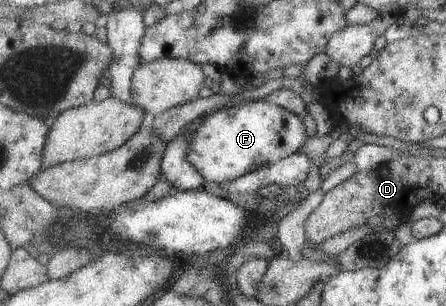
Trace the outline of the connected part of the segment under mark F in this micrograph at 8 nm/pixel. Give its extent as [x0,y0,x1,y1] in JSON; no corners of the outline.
[187,99,308,187]

